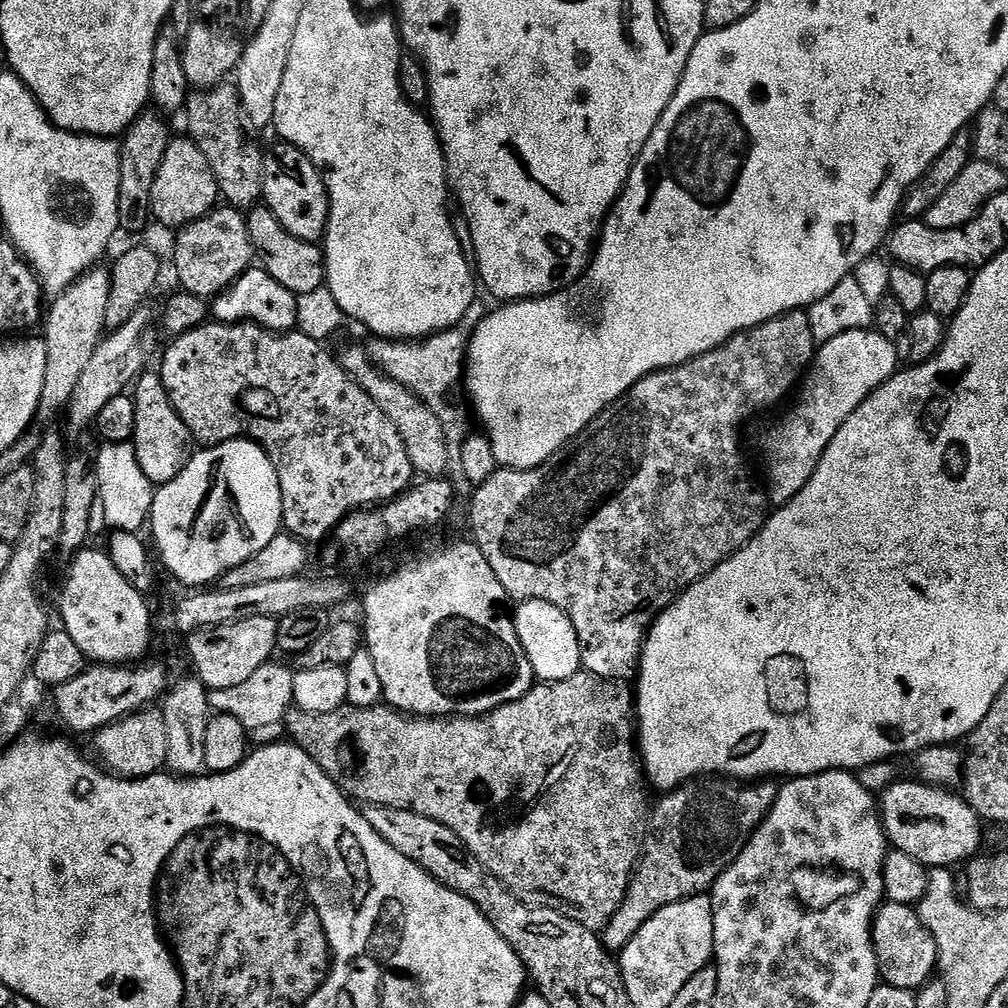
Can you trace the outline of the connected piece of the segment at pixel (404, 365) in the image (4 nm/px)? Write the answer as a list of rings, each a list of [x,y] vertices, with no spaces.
[[[480,302],[472,304],[470,310],[466,310],[466,314],[453,328],[426,336],[419,342],[372,338],[366,344],[368,356],[387,376],[394,378],[394,382],[400,382],[402,386],[406,386],[406,390],[422,398],[422,402],[426,402],[426,406],[430,406],[430,410],[438,414],[438,418],[442,421],[442,430],[446,434],[446,446],[450,450],[452,466],[458,465],[462,446],[469,436],[470,428],[464,425],[464,412],[458,405],[452,404],[451,396],[459,388],[461,391],[462,381],[466,376],[468,347],[472,341],[472,335],[486,315],[486,308],[483,308],[482,304]]]

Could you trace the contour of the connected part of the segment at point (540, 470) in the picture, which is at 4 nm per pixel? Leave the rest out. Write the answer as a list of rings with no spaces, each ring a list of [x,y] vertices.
[[[804,310],[788,312],[765,324],[747,328],[745,332],[731,336],[721,348],[695,356],[684,364],[677,364],[675,368],[661,368],[659,372],[643,376],[627,394],[618,397],[606,411],[595,416],[582,432],[558,449],[545,464],[539,464],[530,470],[500,468],[475,489],[476,493],[472,496],[471,539],[480,547],[482,554],[486,554],[490,570],[494,570],[498,582],[502,582],[513,601],[550,602],[568,615],[578,634],[583,671],[603,680],[635,681],[644,654],[644,642],[648,639],[648,632],[657,616],[669,608],[684,589],[700,577],[713,572],[723,560],[747,546],[758,535],[760,527],[770,515],[770,501],[765,489],[756,485],[756,480],[744,461],[744,452],[740,449],[740,427],[751,416],[756,416],[759,412],[782,403],[788,395],[793,395],[794,389],[801,383],[806,369],[811,365],[817,347],[810,330],[810,318]]]

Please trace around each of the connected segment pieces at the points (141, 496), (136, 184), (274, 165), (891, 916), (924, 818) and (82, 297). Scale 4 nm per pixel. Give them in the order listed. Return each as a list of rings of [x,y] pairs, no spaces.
[[[103,443],[94,458],[95,476],[98,478],[98,506],[104,514],[105,522],[111,531],[139,533],[141,527],[147,525],[153,506],[156,486],[150,482],[138,464],[136,448],[129,443]]]
[[[145,110],[140,117],[123,133],[120,146],[120,193],[118,194],[118,214],[120,227],[126,233],[140,232],[150,224],[152,203],[150,194],[154,190],[154,178],[158,174],[158,166],[162,166],[162,158],[166,158],[166,150],[174,139],[174,132],[168,129],[163,115],[155,110]]]
[[[276,142],[272,149],[264,152],[262,186],[264,187],[263,203],[272,211],[274,218],[282,222],[286,231],[294,234],[294,238],[302,238],[311,244],[323,241],[324,232],[328,229],[328,187],[324,184],[322,173],[312,165],[306,153],[292,144]]]
[[[885,902],[876,911],[876,921],[872,924],[872,941],[880,967],[883,983],[895,988],[919,990],[923,984],[933,979],[938,968],[936,943],[920,921],[920,913],[910,904]]]
[[[904,778],[891,784],[879,797],[878,807],[889,845],[895,851],[910,854],[910,858],[929,870],[951,869],[952,864],[963,865],[971,861],[979,853],[976,851],[984,840],[980,815],[969,806],[963,795],[936,788],[933,784],[921,784],[915,778]]]
[[[107,267],[91,268],[83,276],[79,276],[63,295],[55,297],[47,309],[46,319],[42,324],[42,335],[46,342],[46,383],[42,386],[39,423],[48,424],[59,412],[61,415],[65,411],[94,350],[98,350],[100,341],[104,339],[111,281],[112,274]]]

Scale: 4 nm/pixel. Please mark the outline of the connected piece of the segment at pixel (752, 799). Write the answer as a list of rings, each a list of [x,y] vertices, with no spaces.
[[[697,778],[661,795],[660,805],[657,808],[655,805],[650,816],[654,835],[644,845],[644,854],[618,914],[602,933],[605,948],[619,954],[658,910],[692,896],[703,896],[712,889],[718,877],[738,858],[756,828],[768,817],[777,791],[777,785],[768,778],[755,782]]]

